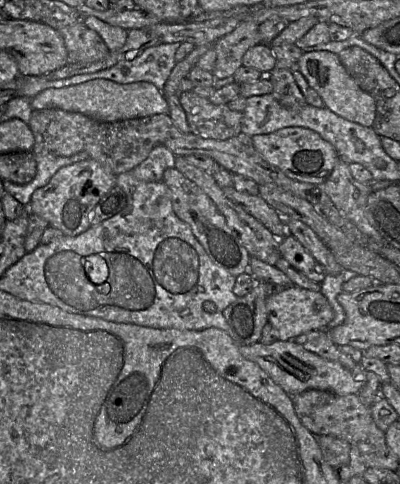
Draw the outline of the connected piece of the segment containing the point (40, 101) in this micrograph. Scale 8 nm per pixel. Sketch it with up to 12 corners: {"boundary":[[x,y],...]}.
{"boundary":[[94,79],[48,88],[33,110],[62,109],[101,122],[168,114],[151,82]]}

